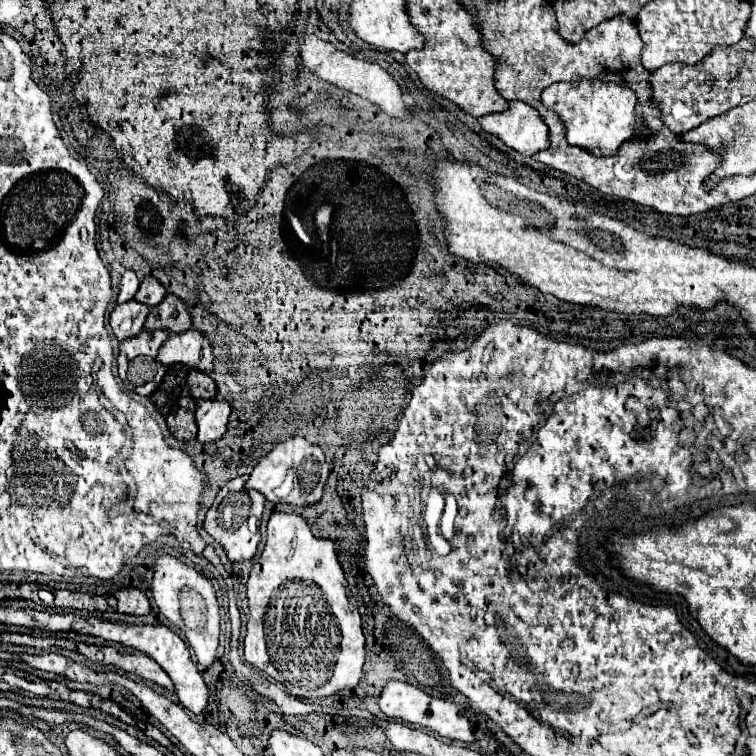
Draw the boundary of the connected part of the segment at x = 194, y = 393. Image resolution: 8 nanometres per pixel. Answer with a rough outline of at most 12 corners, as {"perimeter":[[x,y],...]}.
{"perimeter":[[188,373],[192,399],[214,399],[216,383],[210,375]]}

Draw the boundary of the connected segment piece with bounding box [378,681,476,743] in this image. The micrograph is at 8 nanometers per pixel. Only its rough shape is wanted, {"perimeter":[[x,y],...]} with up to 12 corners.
{"perimeter":[[390,681],[378,701],[388,719],[474,743],[464,707]]}

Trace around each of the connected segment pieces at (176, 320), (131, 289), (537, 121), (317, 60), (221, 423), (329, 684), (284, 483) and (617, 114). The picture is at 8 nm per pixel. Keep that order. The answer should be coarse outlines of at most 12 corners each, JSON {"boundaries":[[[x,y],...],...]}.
{"boundaries":[[[168,293],[150,309],[144,327],[150,333],[192,327],[186,305]],[[126,271],[120,281],[116,303],[130,301],[138,291],[134,271]],[[510,101],[480,125],[512,151],[546,147],[548,127],[526,103]],[[316,35],[298,55],[316,77],[410,117],[400,87],[380,65],[346,55]],[[198,403],[196,441],[212,443],[226,433],[230,405]],[[272,513],[246,589],[248,663],[294,697],[358,685],[330,539]],[[304,437],[278,443],[246,489],[268,503],[322,499],[330,467]],[[602,79],[542,91],[572,147],[616,155],[648,139],[636,93]]]}

